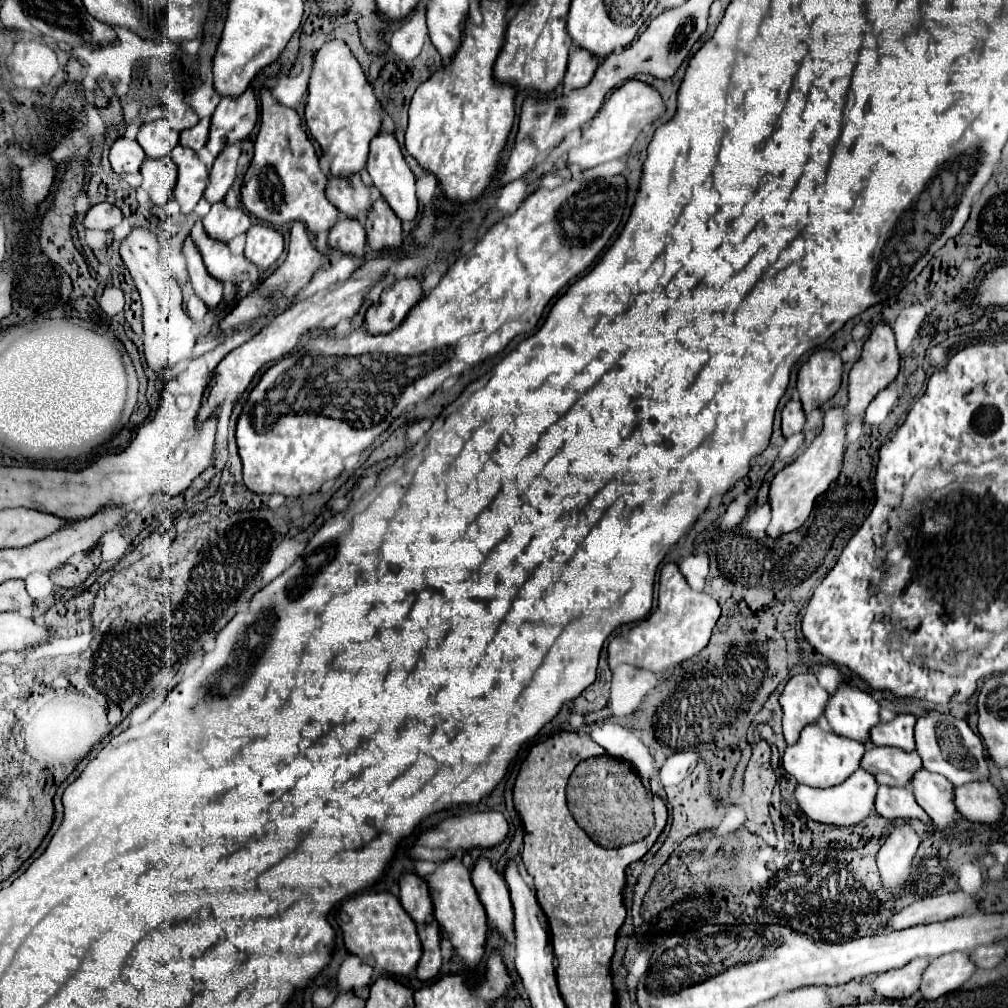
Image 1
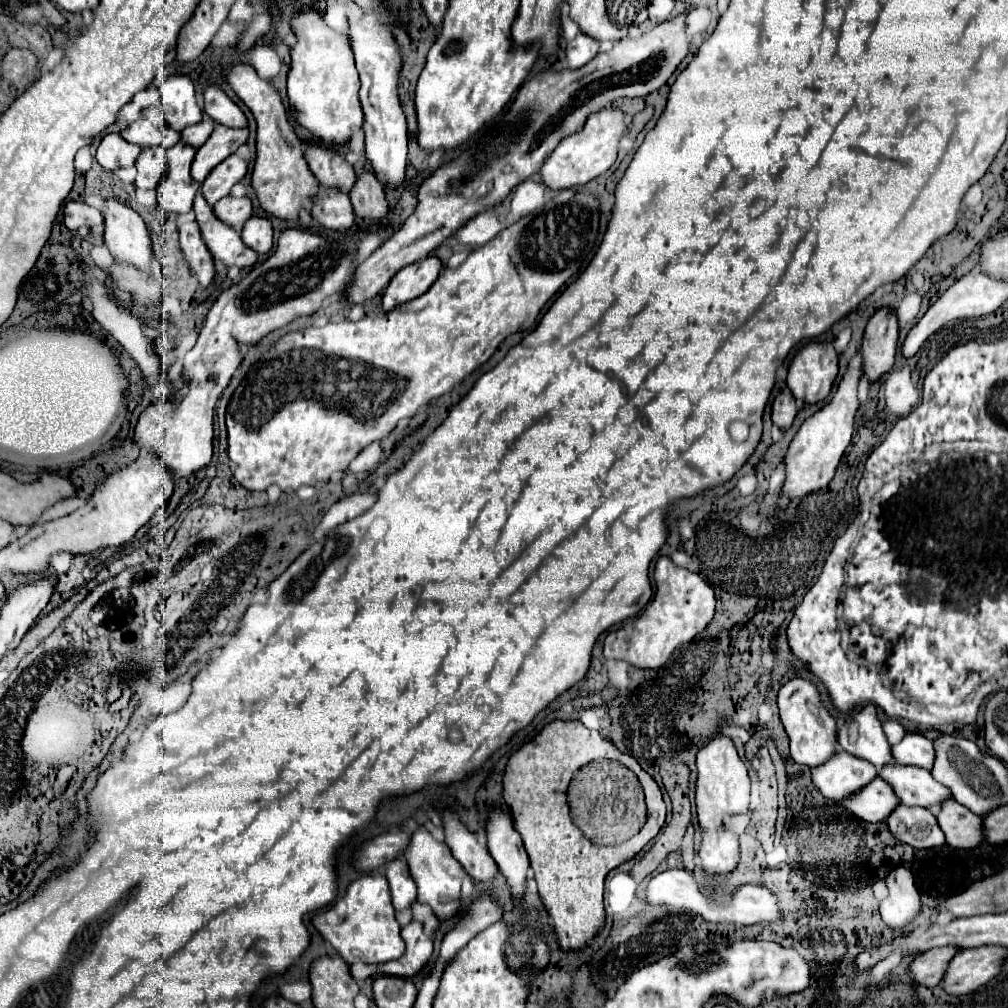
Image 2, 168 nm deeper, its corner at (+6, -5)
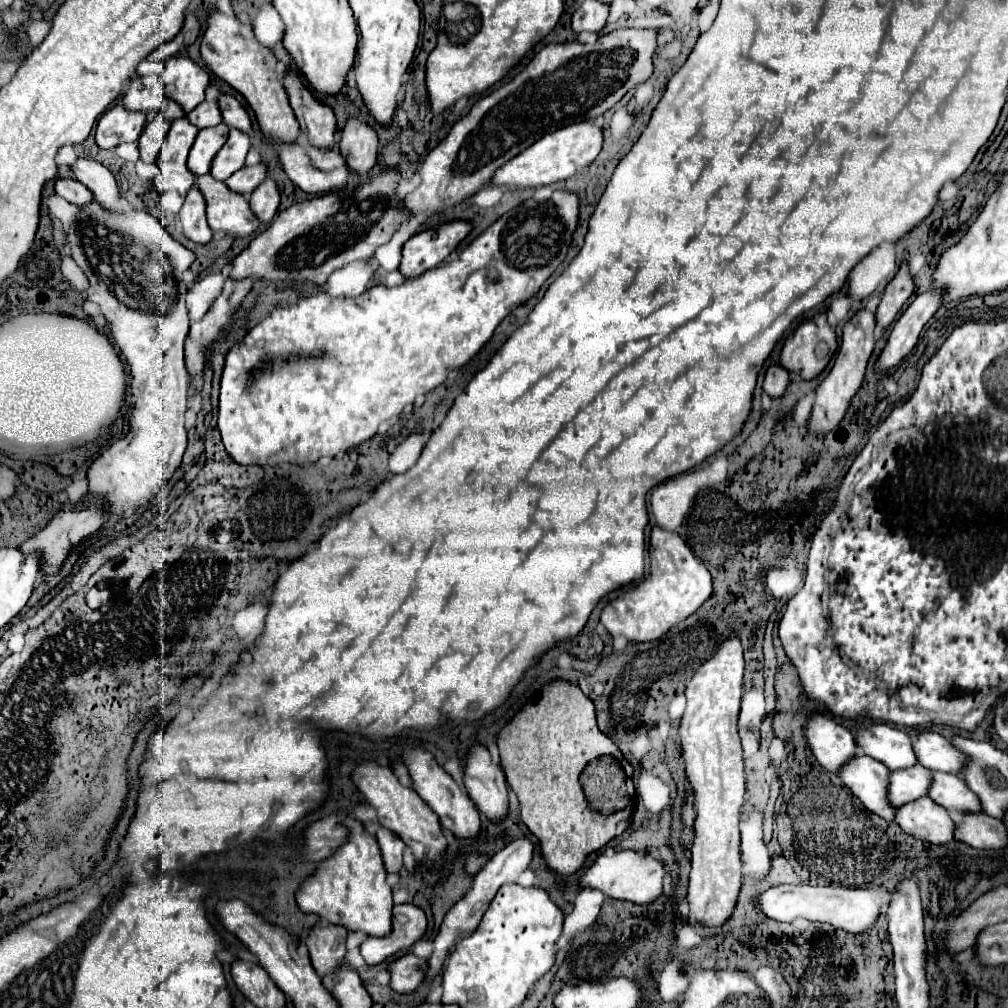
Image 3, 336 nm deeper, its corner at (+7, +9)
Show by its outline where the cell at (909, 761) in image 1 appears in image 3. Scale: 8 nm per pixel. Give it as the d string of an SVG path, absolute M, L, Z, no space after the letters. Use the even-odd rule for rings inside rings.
M932 772L932 784L928 796L940 806L956 812L976 812L980 810L980 802L974 792L962 782L962 778L946 772Z

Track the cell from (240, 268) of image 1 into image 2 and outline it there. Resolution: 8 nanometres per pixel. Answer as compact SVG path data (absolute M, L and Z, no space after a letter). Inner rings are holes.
M201 190L195 194L193 212L199 222L203 240L211 250L213 258L223 260L225 266L239 266L239 268L251 268L257 262L257 252L243 244L239 230L227 226L225 222L219 222L213 208L203 198Z

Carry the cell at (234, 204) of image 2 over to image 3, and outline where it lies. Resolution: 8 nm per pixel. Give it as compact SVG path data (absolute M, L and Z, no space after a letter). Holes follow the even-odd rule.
M256 164L254 168L240 168L238 172L234 172L234 176L226 180L226 186L232 192L238 192L240 196L250 196L254 188L258 188L258 184L264 182L264 178L266 178L266 166Z

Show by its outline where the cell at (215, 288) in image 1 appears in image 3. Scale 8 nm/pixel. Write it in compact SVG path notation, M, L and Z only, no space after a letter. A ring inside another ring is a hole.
M196 186L186 196L186 202L180 210L180 222L184 228L184 236L196 244L208 244L212 240L212 230L206 222L206 204Z

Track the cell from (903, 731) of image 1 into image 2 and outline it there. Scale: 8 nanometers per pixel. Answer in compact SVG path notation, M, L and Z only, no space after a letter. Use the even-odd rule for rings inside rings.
M907 734L899 744L893 746L893 756L903 766L919 766L931 770L935 762L935 748L933 742L923 734Z

